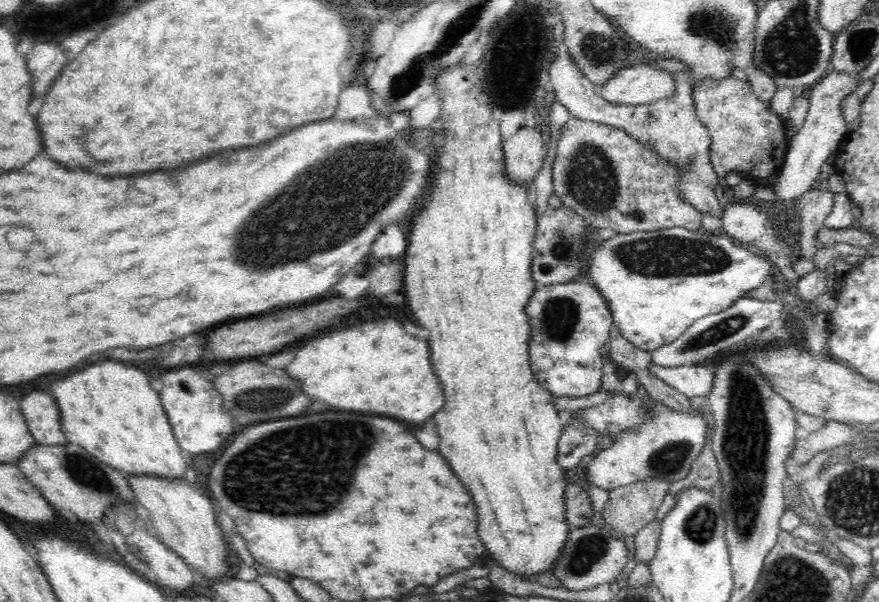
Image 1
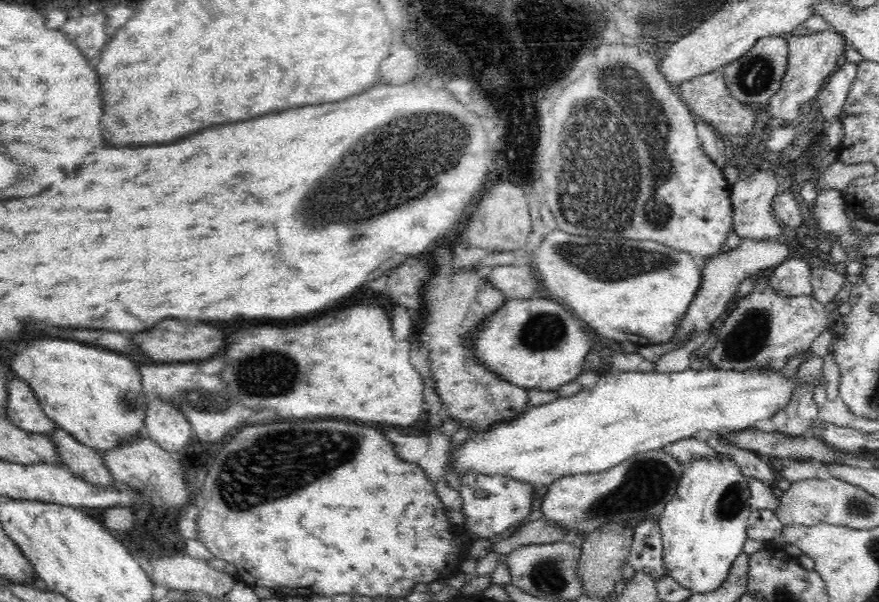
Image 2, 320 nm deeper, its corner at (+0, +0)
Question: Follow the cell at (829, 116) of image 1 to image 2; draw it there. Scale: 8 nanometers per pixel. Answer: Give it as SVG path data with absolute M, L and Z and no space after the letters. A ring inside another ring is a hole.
M746 238L746 240L740 240L736 249L718 254L711 258L710 262L703 263L702 278L698 290L690 301L688 310L679 322L672 339L678 340L686 334L698 336L700 332L704 332L726 311L728 304L736 294L738 286L745 278L782 264L788 255L789 248L778 238L776 240L748 240Z

